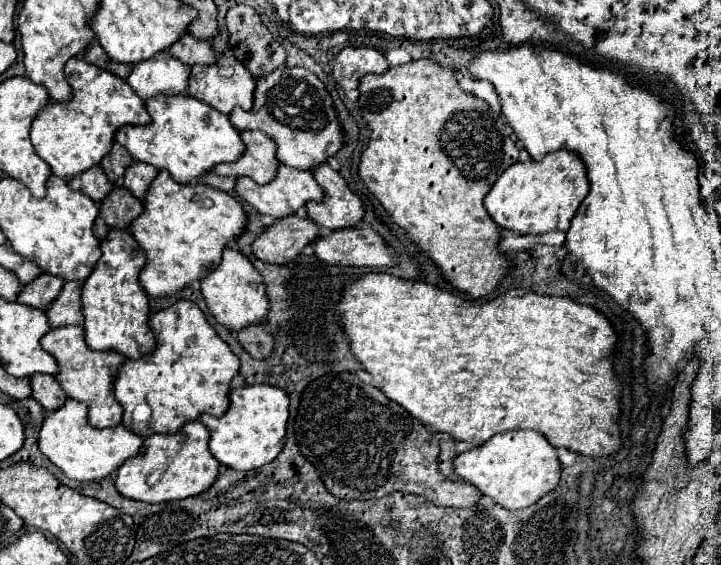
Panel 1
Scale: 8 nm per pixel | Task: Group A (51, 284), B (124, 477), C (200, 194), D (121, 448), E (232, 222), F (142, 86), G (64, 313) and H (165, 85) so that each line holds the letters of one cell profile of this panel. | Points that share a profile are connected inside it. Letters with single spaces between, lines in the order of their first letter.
A
B
C E
D
F H
G

